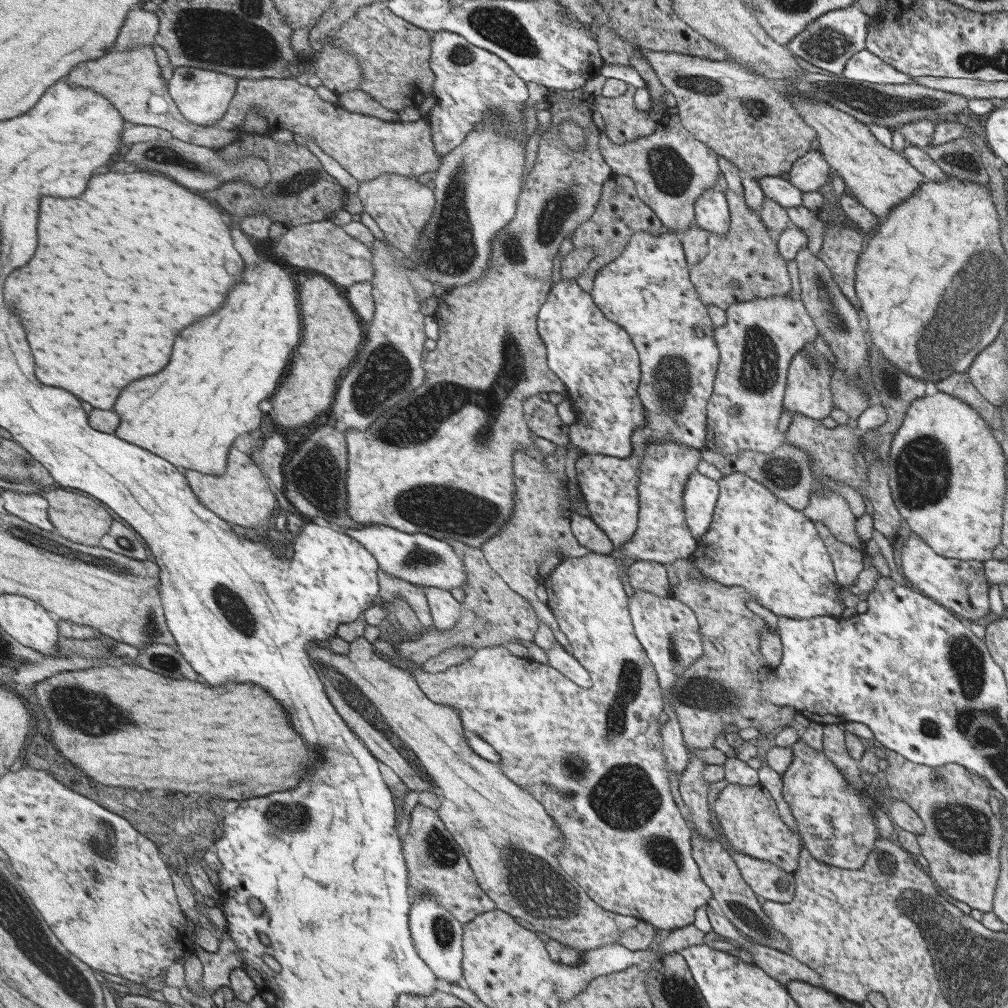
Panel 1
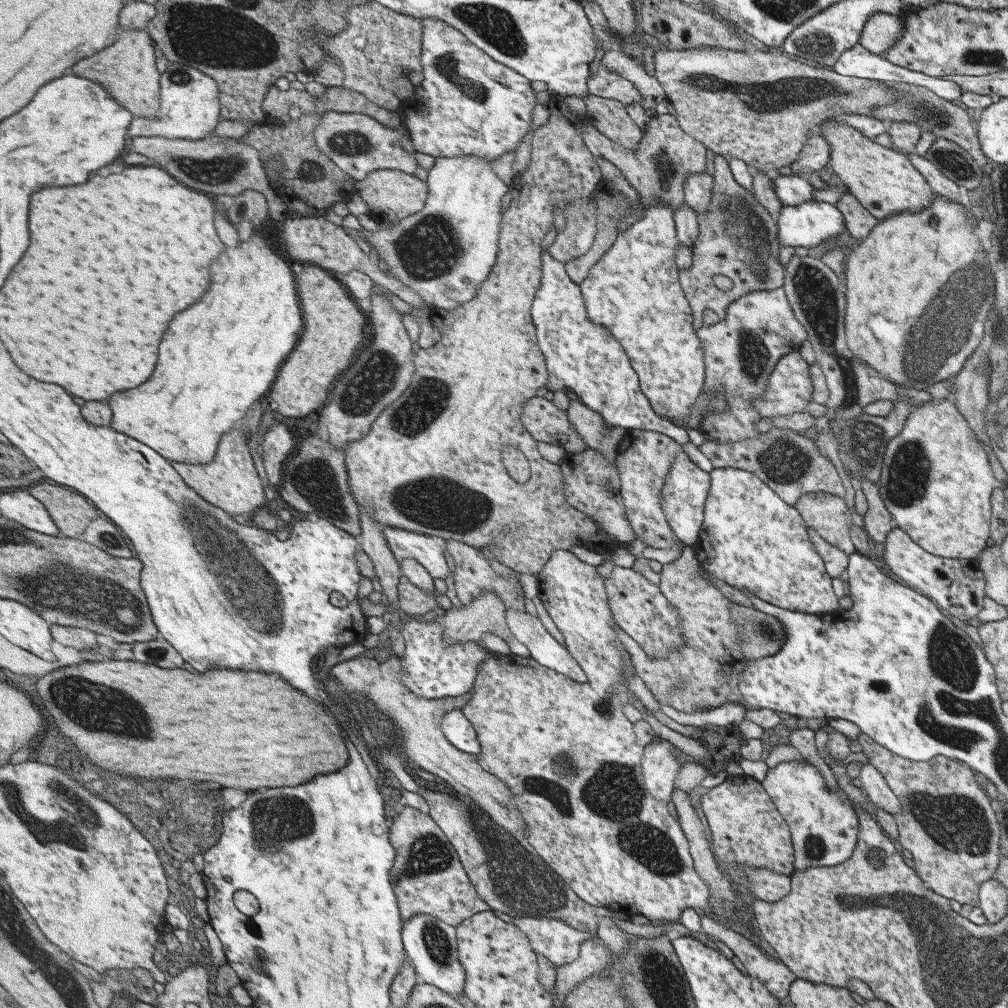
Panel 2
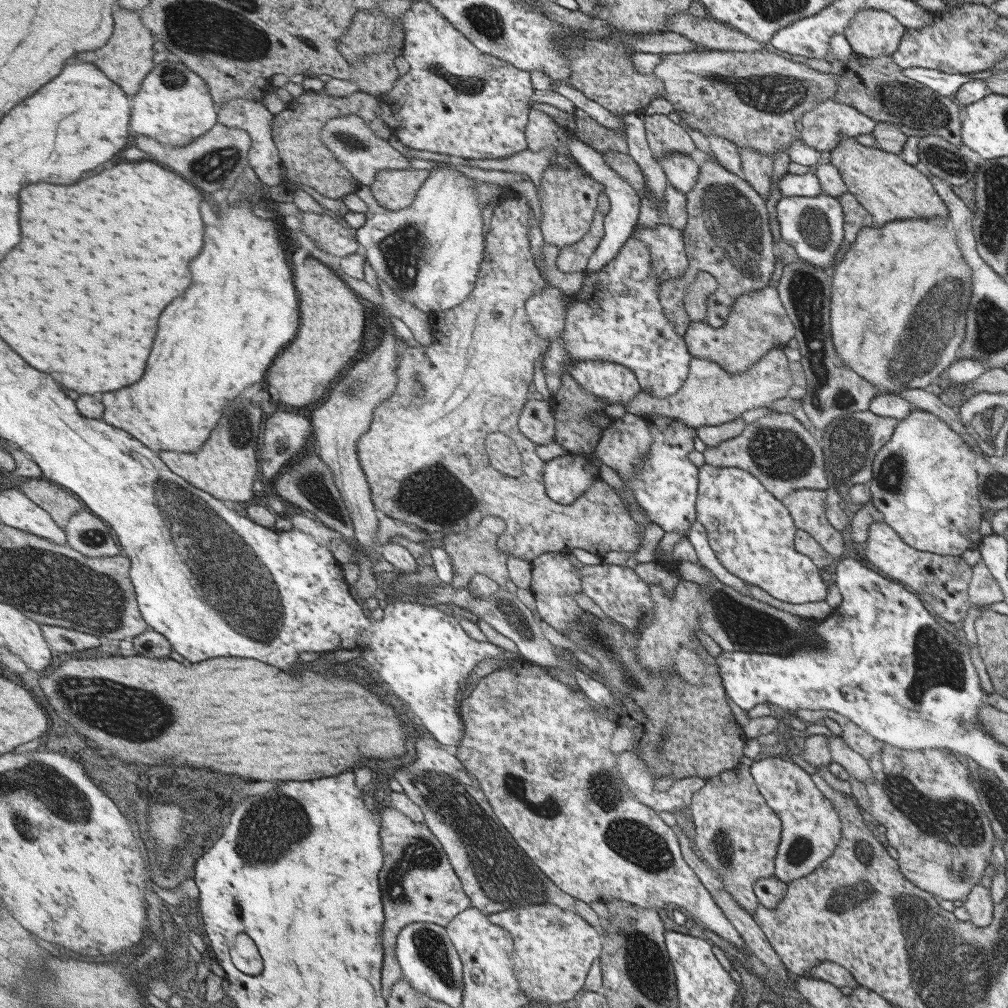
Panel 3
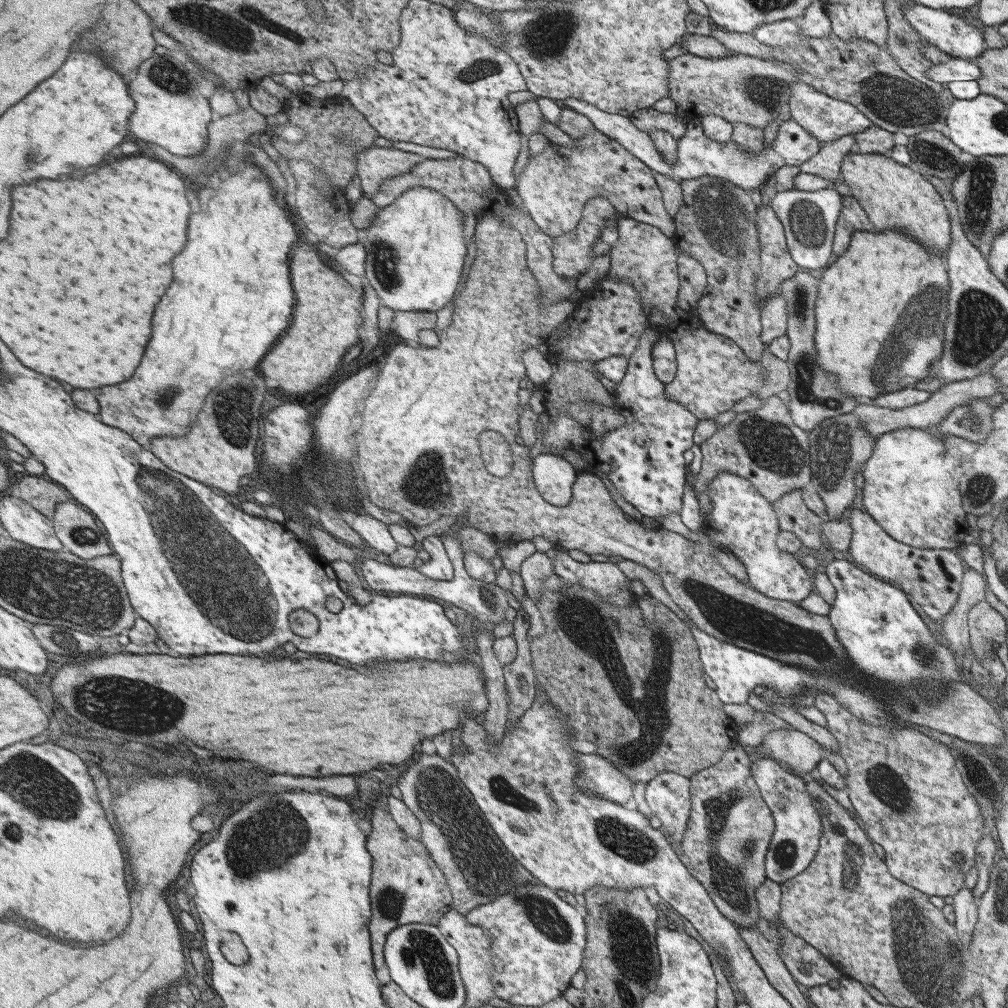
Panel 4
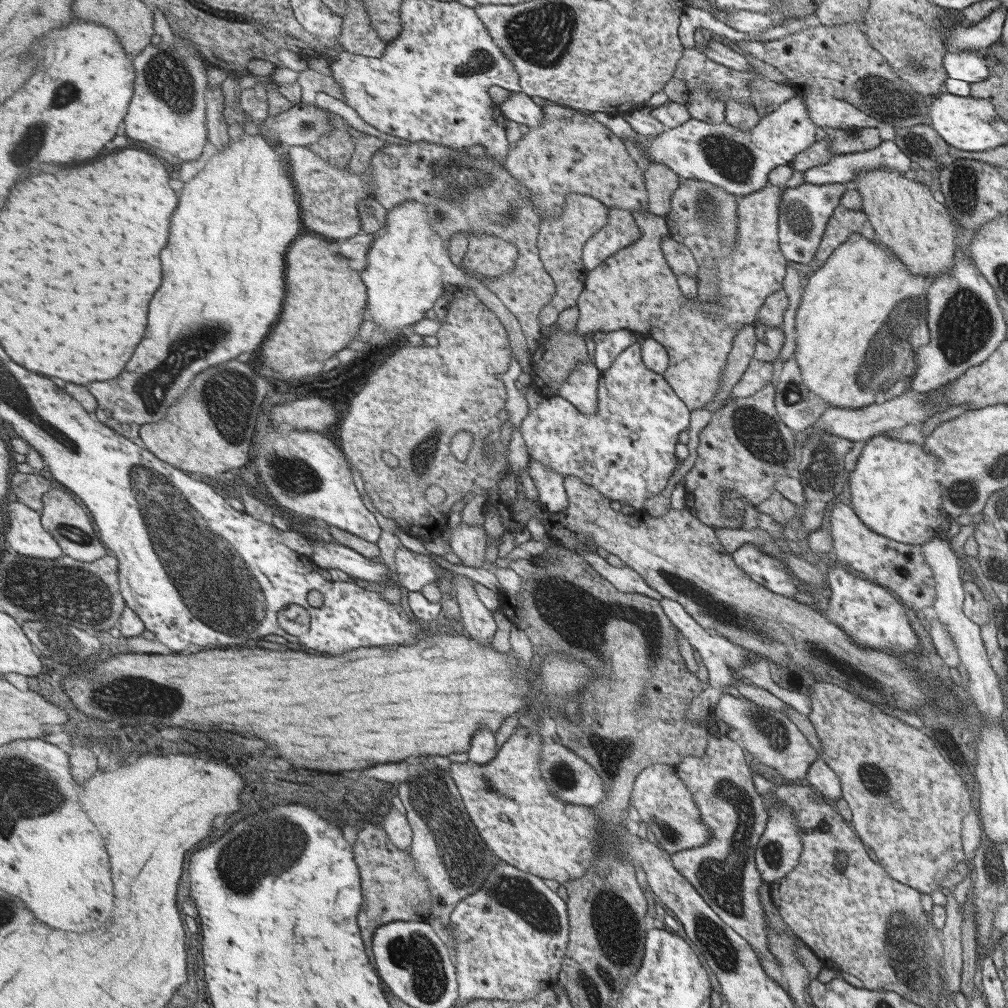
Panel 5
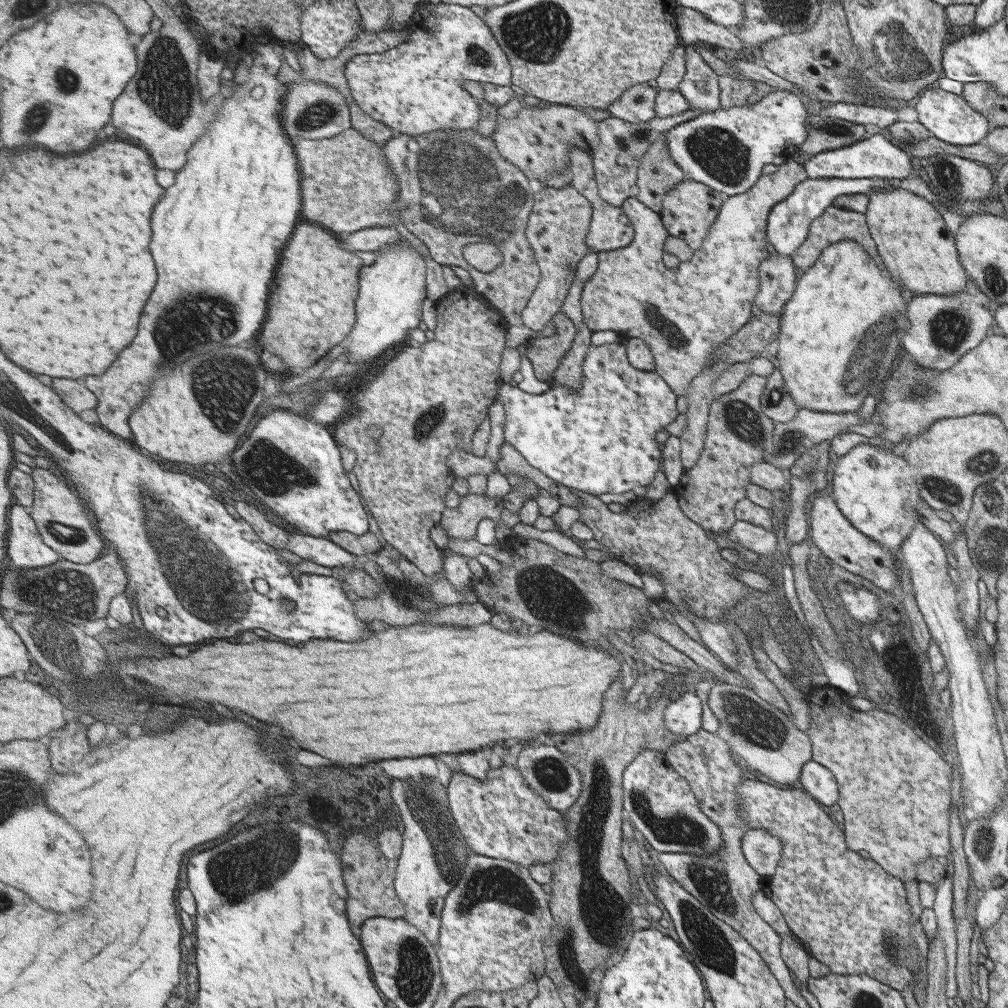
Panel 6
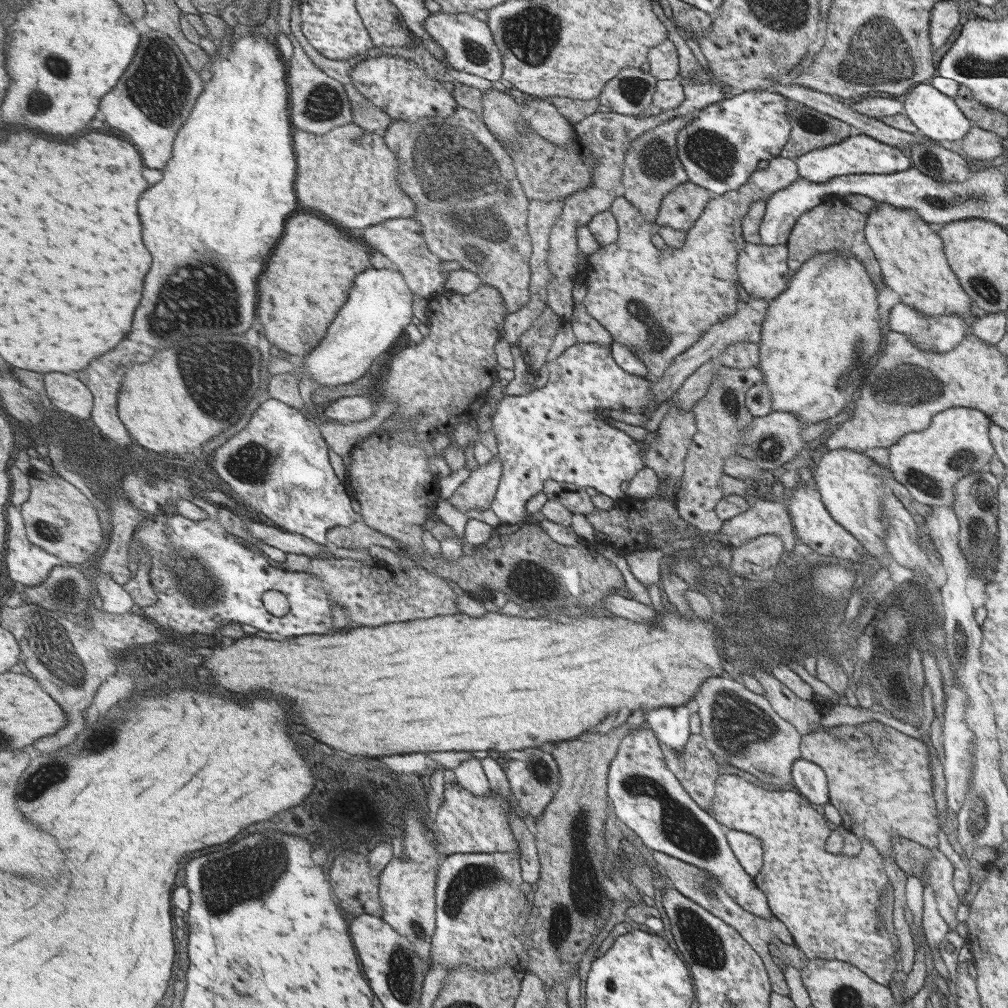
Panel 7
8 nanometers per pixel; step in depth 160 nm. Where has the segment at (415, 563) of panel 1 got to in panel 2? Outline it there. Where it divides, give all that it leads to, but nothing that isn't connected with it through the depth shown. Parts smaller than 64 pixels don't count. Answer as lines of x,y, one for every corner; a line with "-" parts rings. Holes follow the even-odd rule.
382,525
381,529
398,561
414,558
427,568
435,579
444,579
451,574
445,547
437,544
436,537
389,525

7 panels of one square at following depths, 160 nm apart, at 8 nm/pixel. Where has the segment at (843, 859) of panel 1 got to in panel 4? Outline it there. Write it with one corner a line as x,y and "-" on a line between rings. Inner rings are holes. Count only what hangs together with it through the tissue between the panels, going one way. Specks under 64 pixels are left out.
771,758
757,759
751,764
755,784
762,792
763,800
774,818
774,833
771,836
765,858
766,880
782,884
806,871
819,850
822,836
822,816
818,814
807,790
807,778
789,772
785,766

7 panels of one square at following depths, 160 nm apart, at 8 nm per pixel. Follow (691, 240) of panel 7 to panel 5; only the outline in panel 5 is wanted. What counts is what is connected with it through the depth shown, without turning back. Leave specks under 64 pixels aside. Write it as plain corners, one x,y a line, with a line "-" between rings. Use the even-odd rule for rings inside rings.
792,169
792,175
784,186
770,185
740,197
736,211
739,212
738,238
733,256
725,256
716,262
716,285
720,298
718,300
699,300
698,297
683,296
683,288
679,288
679,276
666,263
662,252
662,239
668,235
668,226
664,217
650,211
631,212
634,223
640,235
631,244
620,248
615,254
600,262
593,270
585,272
582,291
579,293
576,307
578,320
575,333
579,337
587,333
603,332
605,334
626,329
643,338
653,338
661,342
669,354
669,366
662,376
669,382
670,388
683,404
690,410
703,408
713,401
719,392
719,381
722,380
722,370
725,360
731,352
734,336
745,325
752,324
757,319
765,300
779,290
785,276
786,257
782,255
779,246
778,207
781,206
782,190
803,184
802,172

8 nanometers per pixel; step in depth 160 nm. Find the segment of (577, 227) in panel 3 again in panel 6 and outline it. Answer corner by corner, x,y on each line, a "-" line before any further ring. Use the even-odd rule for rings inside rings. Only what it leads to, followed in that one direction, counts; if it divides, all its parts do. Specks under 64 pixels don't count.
523,105
518,116
503,118
497,116
497,129
493,132
494,149
498,150
509,162
522,168
533,181
543,187
541,178
552,172
568,172
570,148
584,150
591,156
591,147
599,142
597,121
590,118
580,109
570,106
553,105
530,108

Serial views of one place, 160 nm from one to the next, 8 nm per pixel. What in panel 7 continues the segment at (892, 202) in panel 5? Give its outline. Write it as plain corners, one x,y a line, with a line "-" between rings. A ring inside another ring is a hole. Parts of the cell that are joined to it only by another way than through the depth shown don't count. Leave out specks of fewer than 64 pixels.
882,202
870,210
867,216
869,218
866,219
865,224
865,241
879,261
883,281
898,294
901,303
927,316
965,314
965,310
969,310
969,304
972,304
971,297
963,290
958,277
948,264
947,256
944,255
943,240
915,211
895,208
893,205

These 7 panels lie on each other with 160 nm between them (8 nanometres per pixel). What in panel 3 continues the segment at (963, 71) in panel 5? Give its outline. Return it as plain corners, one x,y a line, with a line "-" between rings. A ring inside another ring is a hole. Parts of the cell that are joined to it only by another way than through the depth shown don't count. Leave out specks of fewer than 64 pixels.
921,67
903,69
903,76
924,84
938,95
947,97
955,94
957,89
966,82
973,80
967,74
949,74

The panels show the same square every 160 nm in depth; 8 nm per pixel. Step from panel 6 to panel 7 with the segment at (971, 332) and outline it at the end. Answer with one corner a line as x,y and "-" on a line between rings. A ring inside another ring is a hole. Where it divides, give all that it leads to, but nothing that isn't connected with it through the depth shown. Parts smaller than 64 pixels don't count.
895,304
887,316
888,331
902,333
921,351
945,353
965,340
967,322
957,313
927,316
909,305

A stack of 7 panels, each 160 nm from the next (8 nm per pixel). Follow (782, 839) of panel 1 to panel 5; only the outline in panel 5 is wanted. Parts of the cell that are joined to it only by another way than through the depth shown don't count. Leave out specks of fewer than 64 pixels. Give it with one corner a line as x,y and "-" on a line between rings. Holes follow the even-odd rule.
712,734
707,739
702,756
684,755
675,770
679,772
679,776
683,776
683,780
687,780
686,787
691,788
691,796
695,796
694,802
699,804
699,812
703,812
703,825
707,825
711,840
697,848
671,853
673,868
693,886
711,911
741,936
757,955
775,961
770,954
769,924
766,924
765,912
761,907
761,887
764,879
757,869
755,858
755,845
766,828
767,814
761,804
761,798
757,796
749,780
749,768
745,764
741,746
737,746
737,742
731,742
726,735

